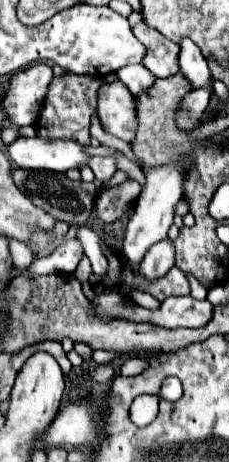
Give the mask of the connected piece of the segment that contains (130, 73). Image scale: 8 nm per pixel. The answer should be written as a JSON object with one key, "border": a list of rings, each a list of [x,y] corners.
{"border":[[[126,65],[116,71],[118,79],[130,89],[132,95],[138,95],[140,91],[150,89],[150,83],[154,83],[154,75],[144,65]]]}

